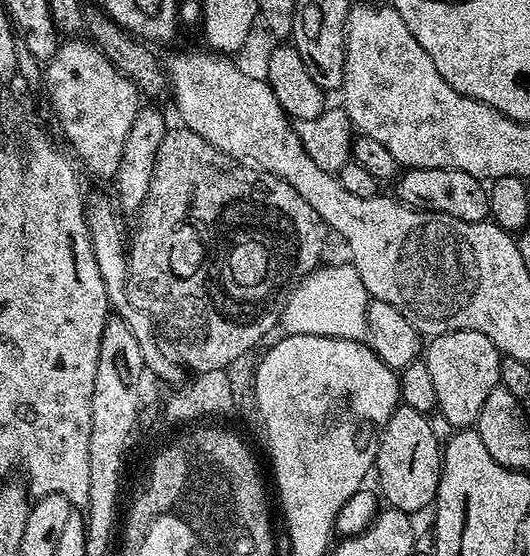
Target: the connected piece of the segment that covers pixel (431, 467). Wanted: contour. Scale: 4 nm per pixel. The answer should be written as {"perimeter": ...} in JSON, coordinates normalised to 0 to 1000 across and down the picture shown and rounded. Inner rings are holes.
{"perimeter":[[[758,728],[745,734],[715,782],[715,806],[708,817],[706,853],[715,853],[721,896],[732,897],[747,919],[785,923],[815,910],[828,878],[832,845],[832,790],[821,784],[804,745]]]}

